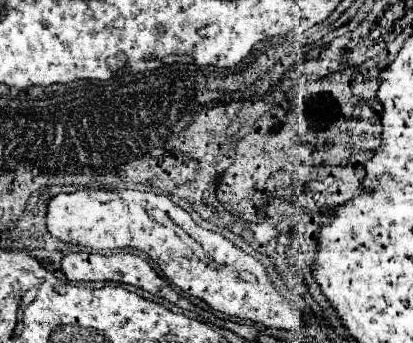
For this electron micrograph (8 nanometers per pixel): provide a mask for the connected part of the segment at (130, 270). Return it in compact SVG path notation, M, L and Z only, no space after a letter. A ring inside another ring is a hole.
M76 252L76 254L68 254L68 256L62 258L62 272L72 282L122 282L122 284L130 284L130 286L140 286L142 290L146 290L150 294L154 294L154 286L156 286L156 288L160 288L156 296L162 296L162 290L170 288L164 278L154 278L154 270L150 266L140 268L138 266L138 256L134 256L134 254L106 256L106 254Z

